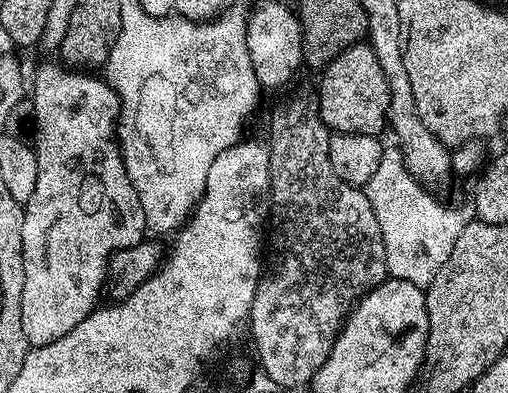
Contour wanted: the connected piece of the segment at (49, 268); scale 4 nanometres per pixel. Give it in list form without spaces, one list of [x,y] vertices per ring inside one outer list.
[[[48,64],[32,76],[32,99],[34,101],[35,112],[32,123],[32,147],[36,154],[38,169],[36,170],[36,190],[32,190],[32,198],[22,209],[22,261],[24,262],[24,290],[22,291],[22,321],[24,322],[24,334],[27,345],[39,348],[45,344],[56,342],[56,338],[64,338],[88,314],[99,307],[101,296],[104,296],[104,285],[106,282],[106,271],[110,263],[110,257],[115,252],[131,248],[141,244],[147,235],[146,219],[144,210],[140,206],[140,198],[132,186],[132,182],[126,173],[126,167],[122,161],[122,150],[118,146],[116,135],[116,125],[118,123],[118,111],[122,108],[122,103],[118,101],[118,93],[110,87],[105,79],[97,80],[94,76],[81,76],[81,71],[67,70],[65,67],[57,68],[54,64]]]

